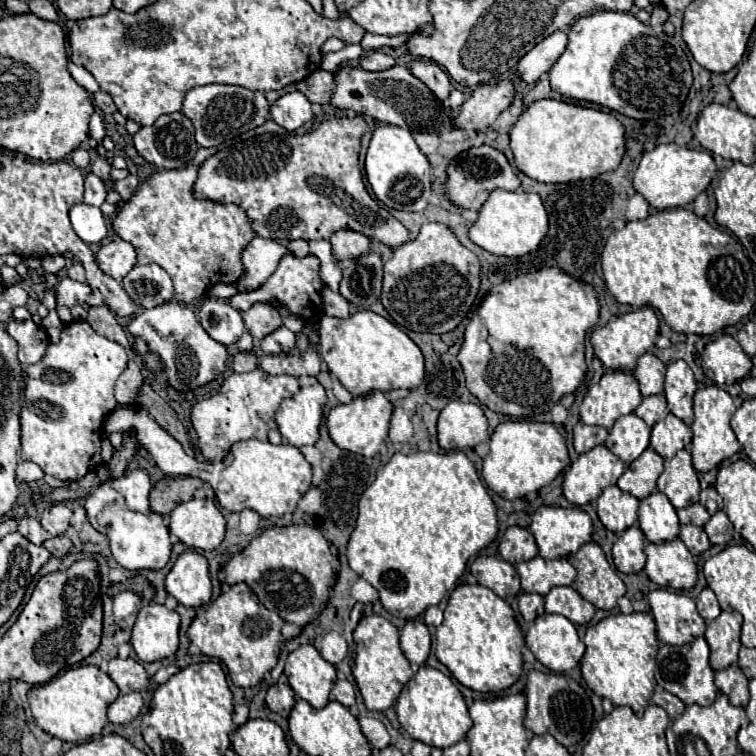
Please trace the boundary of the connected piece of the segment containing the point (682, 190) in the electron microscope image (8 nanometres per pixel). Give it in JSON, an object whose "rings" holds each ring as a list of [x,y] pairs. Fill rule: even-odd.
{"rings":[[[665,143],[657,145],[653,151],[643,155],[633,177],[633,187],[647,199],[647,203],[653,209],[663,211],[663,209],[683,207],[695,201],[695,197],[707,189],[713,175],[715,175],[715,161],[709,151],[695,151],[679,147],[675,143]]]}

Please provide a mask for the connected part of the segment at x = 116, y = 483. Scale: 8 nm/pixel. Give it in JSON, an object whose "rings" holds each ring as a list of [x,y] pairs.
{"rings":[[[141,469],[125,473],[121,479],[109,479],[95,487],[85,499],[85,511],[91,525],[109,537],[109,547],[119,565],[131,571],[161,569],[171,555],[171,533],[163,515],[157,515],[149,503],[151,481]]]}

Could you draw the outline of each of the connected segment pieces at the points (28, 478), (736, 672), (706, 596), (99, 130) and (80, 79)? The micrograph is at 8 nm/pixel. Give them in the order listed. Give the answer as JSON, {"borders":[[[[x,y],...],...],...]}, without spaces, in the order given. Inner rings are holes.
{"borders":[[[[21,461],[19,463],[19,467],[17,467],[17,481],[19,483],[35,483],[35,481],[39,481],[43,477],[43,471],[41,471],[41,467],[37,465],[37,463],[33,463],[33,461]]],[[[729,665],[723,671],[715,673],[715,685],[717,689],[729,697],[729,703],[745,707],[749,701],[749,689],[747,689],[747,677],[737,665]]],[[[705,587],[705,589],[699,593],[699,597],[697,597],[695,601],[697,601],[699,615],[701,615],[705,621],[711,621],[711,619],[719,617],[721,609],[719,609],[719,603],[717,603],[715,593],[713,593],[709,587]]],[[[93,113],[93,117],[91,117],[91,125],[89,125],[89,133],[90,136],[97,141],[98,145],[101,145],[106,132],[103,119],[99,113]]],[[[69,63],[69,71],[71,71],[71,77],[73,77],[81,87],[85,87],[89,93],[97,93],[97,91],[99,91],[97,81],[93,79],[93,75],[91,75],[87,69],[83,69],[83,67],[75,65],[75,63]]]]}

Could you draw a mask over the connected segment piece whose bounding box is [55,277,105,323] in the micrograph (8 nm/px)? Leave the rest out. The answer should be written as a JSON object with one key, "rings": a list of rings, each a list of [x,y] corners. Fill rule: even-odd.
{"rings":[[[67,277],[61,279],[59,285],[55,287],[55,297],[57,297],[57,313],[63,323],[69,323],[73,319],[71,307],[83,305],[83,303],[95,307],[105,301],[105,297],[97,289],[91,289],[89,285],[67,279]]]}

